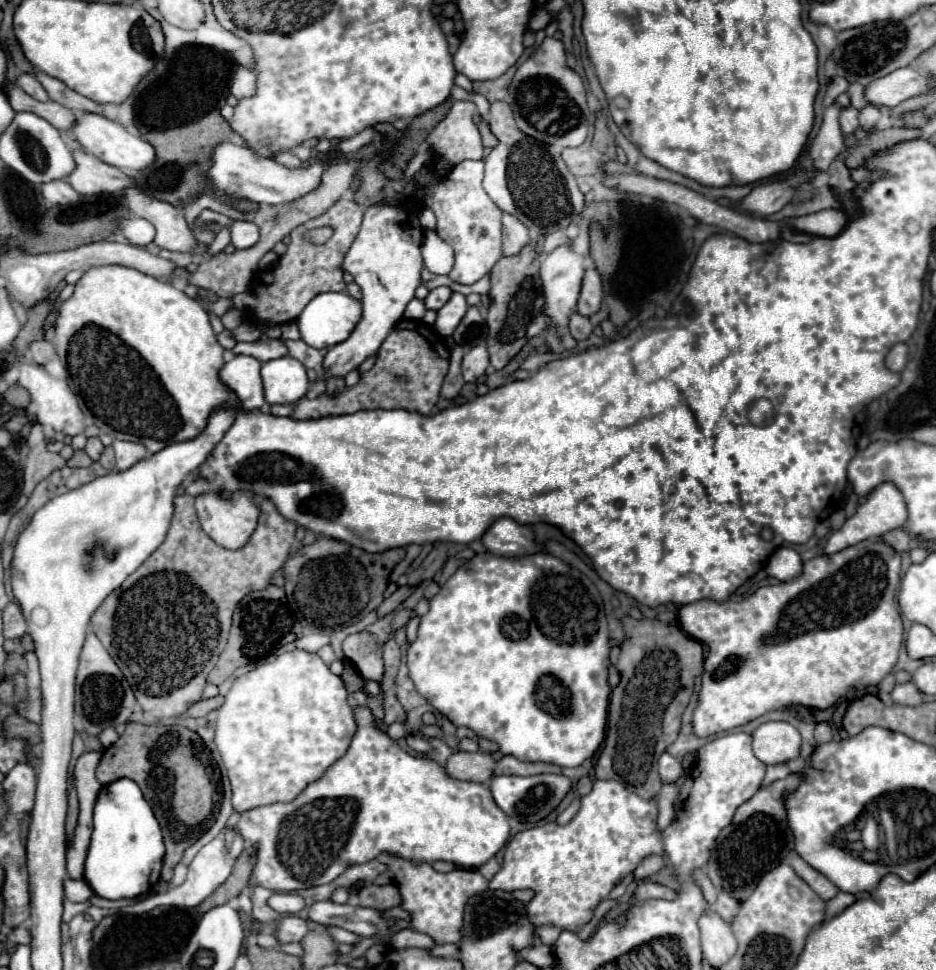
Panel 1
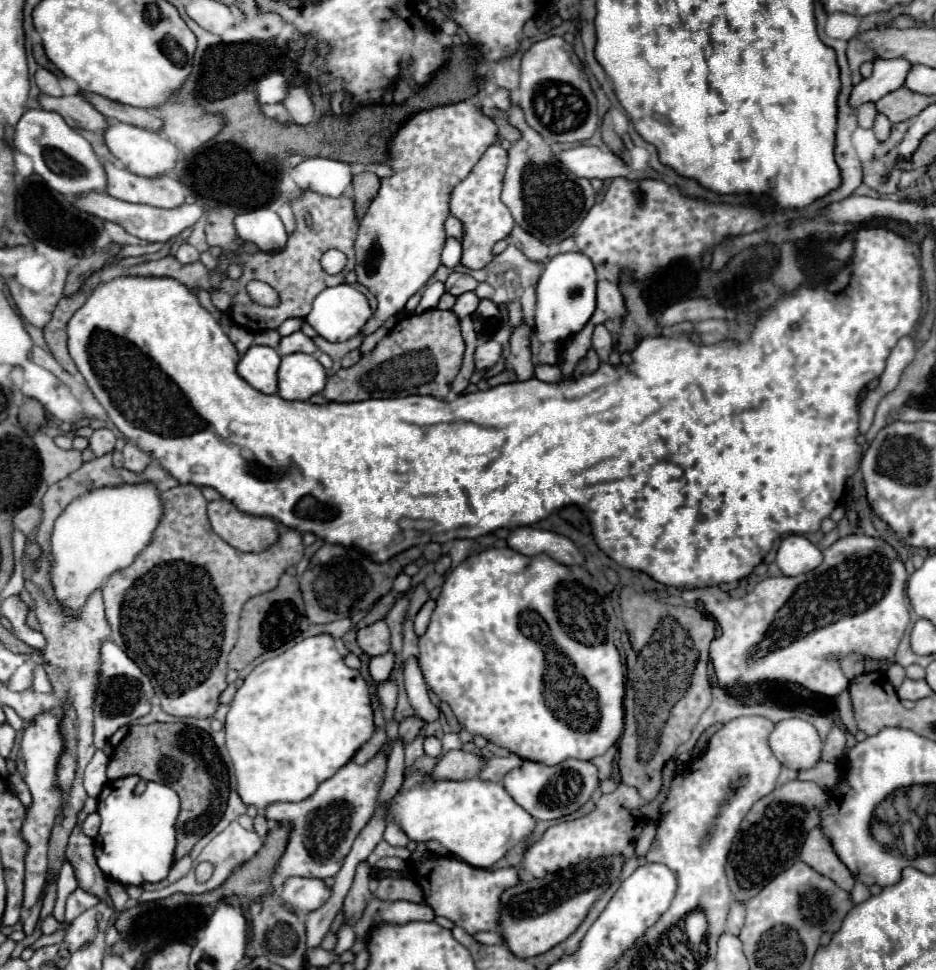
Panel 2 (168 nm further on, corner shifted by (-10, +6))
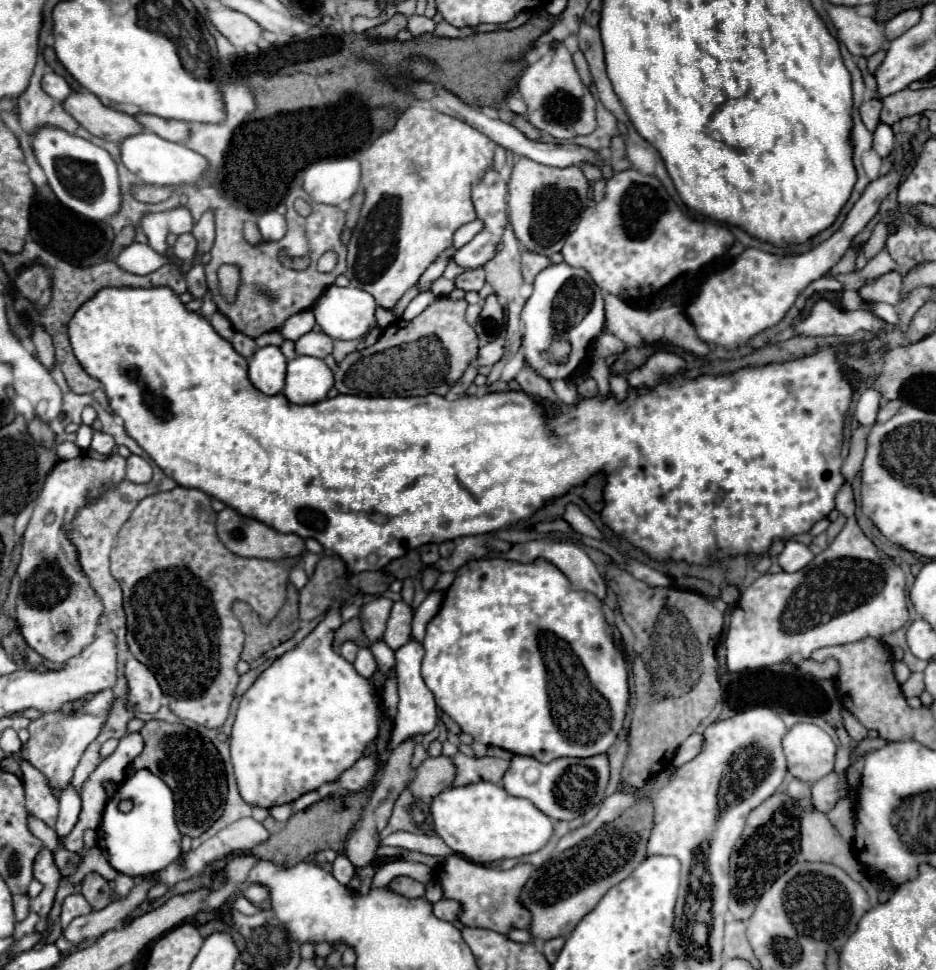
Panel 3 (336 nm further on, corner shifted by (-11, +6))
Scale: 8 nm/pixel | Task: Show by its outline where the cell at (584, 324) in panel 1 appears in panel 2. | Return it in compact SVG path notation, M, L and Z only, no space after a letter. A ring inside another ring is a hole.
M597 326L593 332L593 348L599 356L599 362L607 362L611 348L613 348L613 338L605 326Z

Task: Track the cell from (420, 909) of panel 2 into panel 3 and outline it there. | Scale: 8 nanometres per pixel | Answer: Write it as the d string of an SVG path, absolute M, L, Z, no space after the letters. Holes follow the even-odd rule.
M440 900L434 904L434 916L440 918L440 920L456 920L458 918L458 912L460 912L460 904L454 902L454 900Z

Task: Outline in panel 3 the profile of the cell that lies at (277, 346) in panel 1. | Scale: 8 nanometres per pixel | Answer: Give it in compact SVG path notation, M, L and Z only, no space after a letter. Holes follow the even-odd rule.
M308 332L296 340L296 354L308 354L314 358L326 358L332 354L332 338L324 332Z

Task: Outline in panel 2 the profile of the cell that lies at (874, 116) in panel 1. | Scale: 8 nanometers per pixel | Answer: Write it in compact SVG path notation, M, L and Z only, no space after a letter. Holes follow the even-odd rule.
M877 114L875 124L873 124L873 132L875 132L875 136L877 136L879 142L885 142L889 138L889 134L891 134L891 122L889 122L889 118L883 116L883 114Z

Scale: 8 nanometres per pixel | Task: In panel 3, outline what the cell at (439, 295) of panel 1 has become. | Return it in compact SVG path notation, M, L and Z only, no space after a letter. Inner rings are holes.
M474 268L474 270L464 270L456 280L454 280L456 288L462 290L480 290L484 286L484 270L482 268Z

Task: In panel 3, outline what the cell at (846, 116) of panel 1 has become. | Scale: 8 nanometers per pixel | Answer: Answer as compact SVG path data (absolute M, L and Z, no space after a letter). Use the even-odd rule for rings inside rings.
M866 100L860 106L860 118L864 122L864 126L874 132L874 128L880 122L880 110L882 110L882 102L880 100Z

